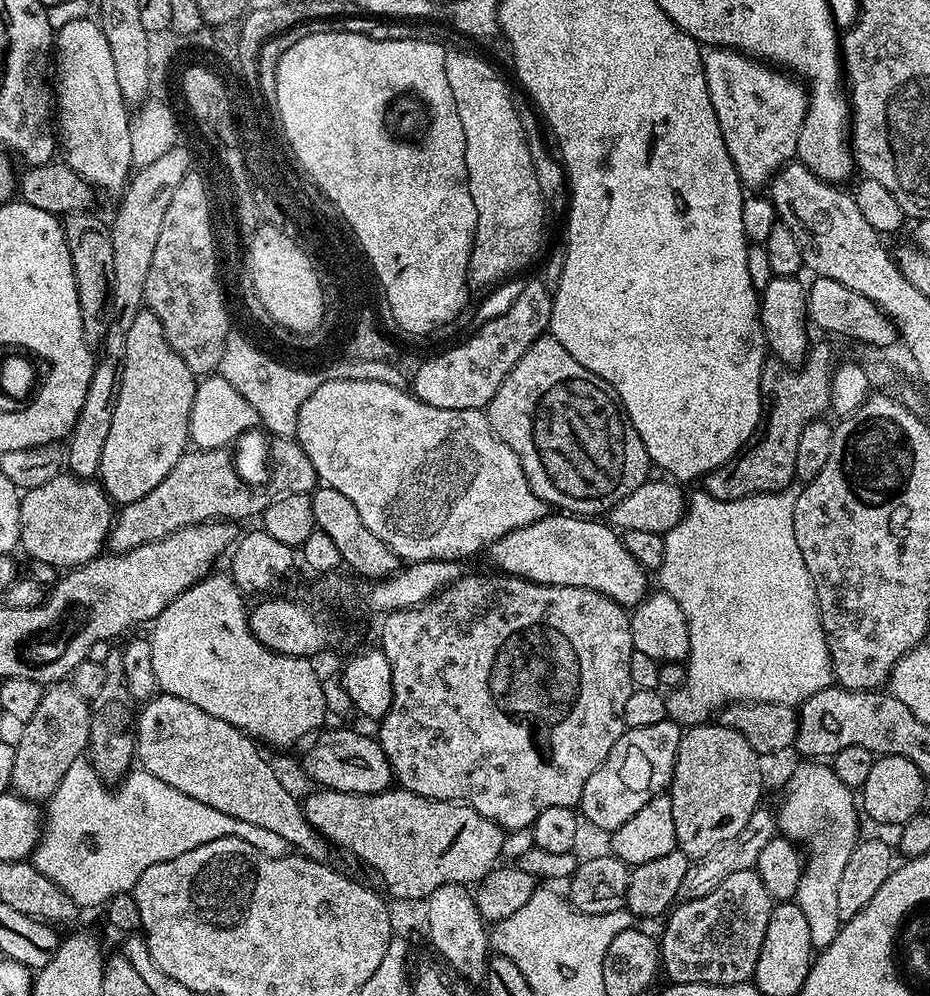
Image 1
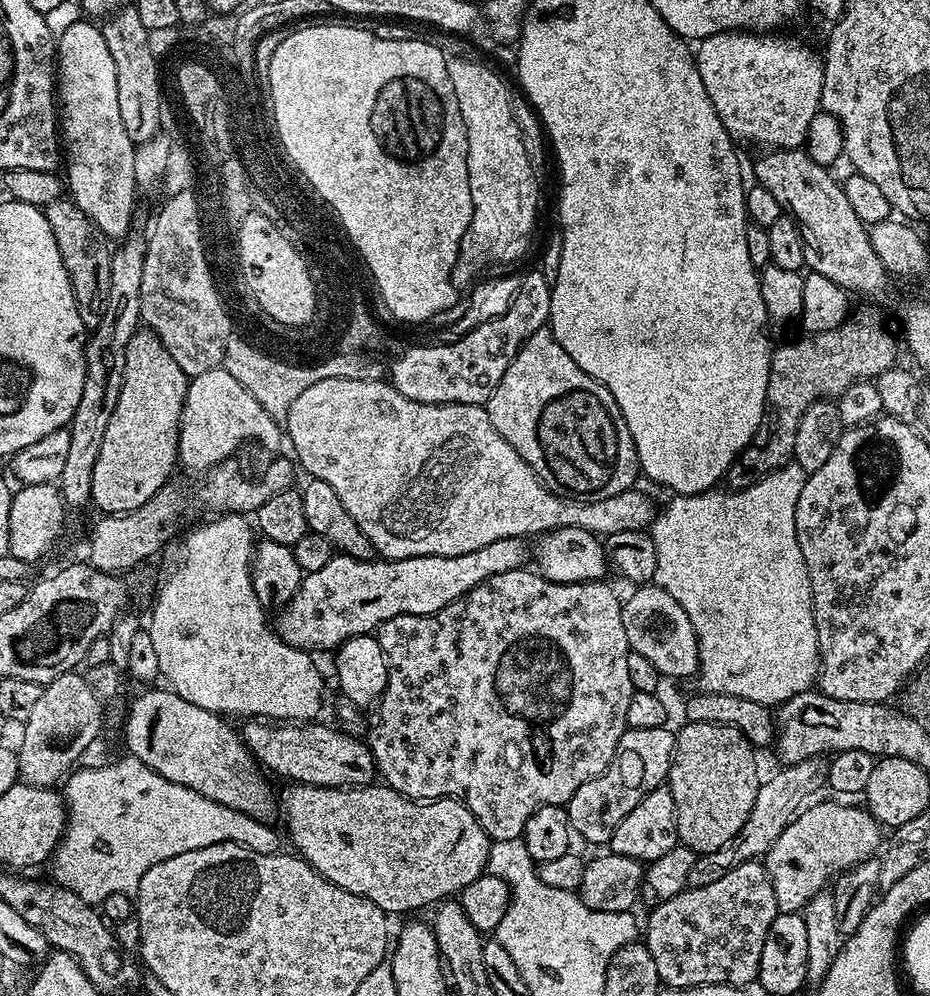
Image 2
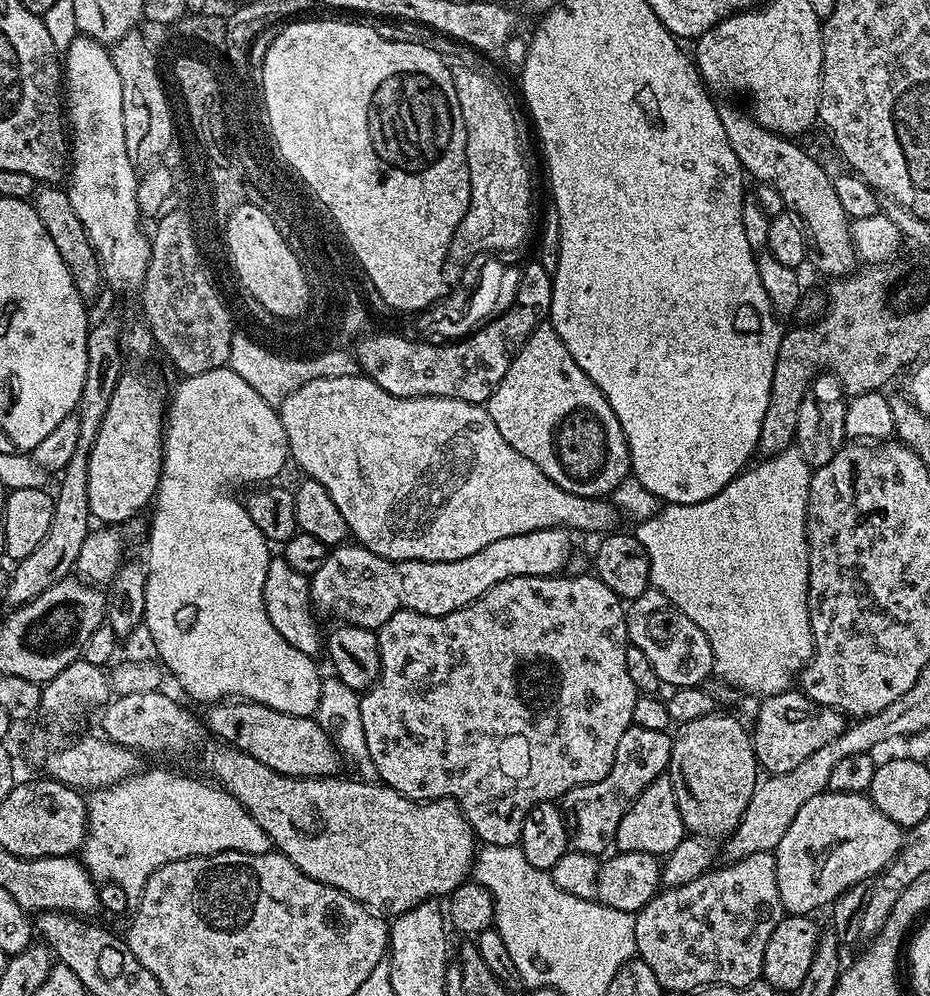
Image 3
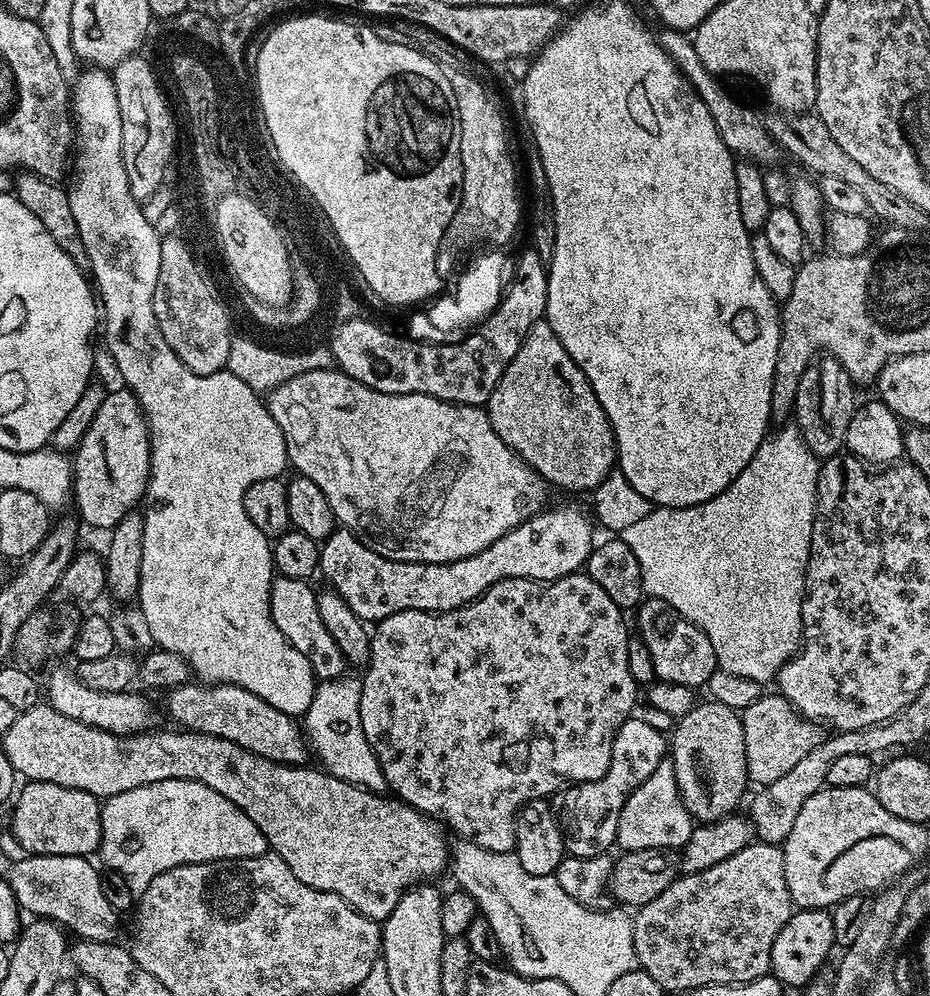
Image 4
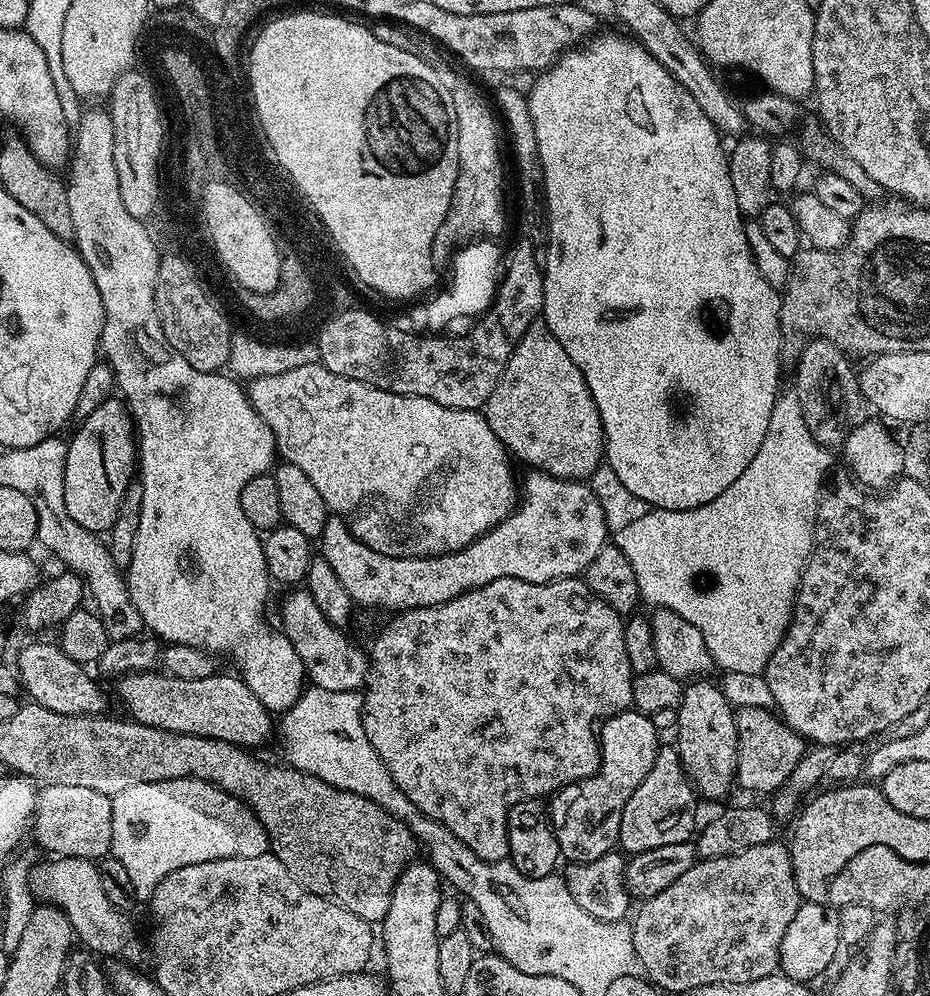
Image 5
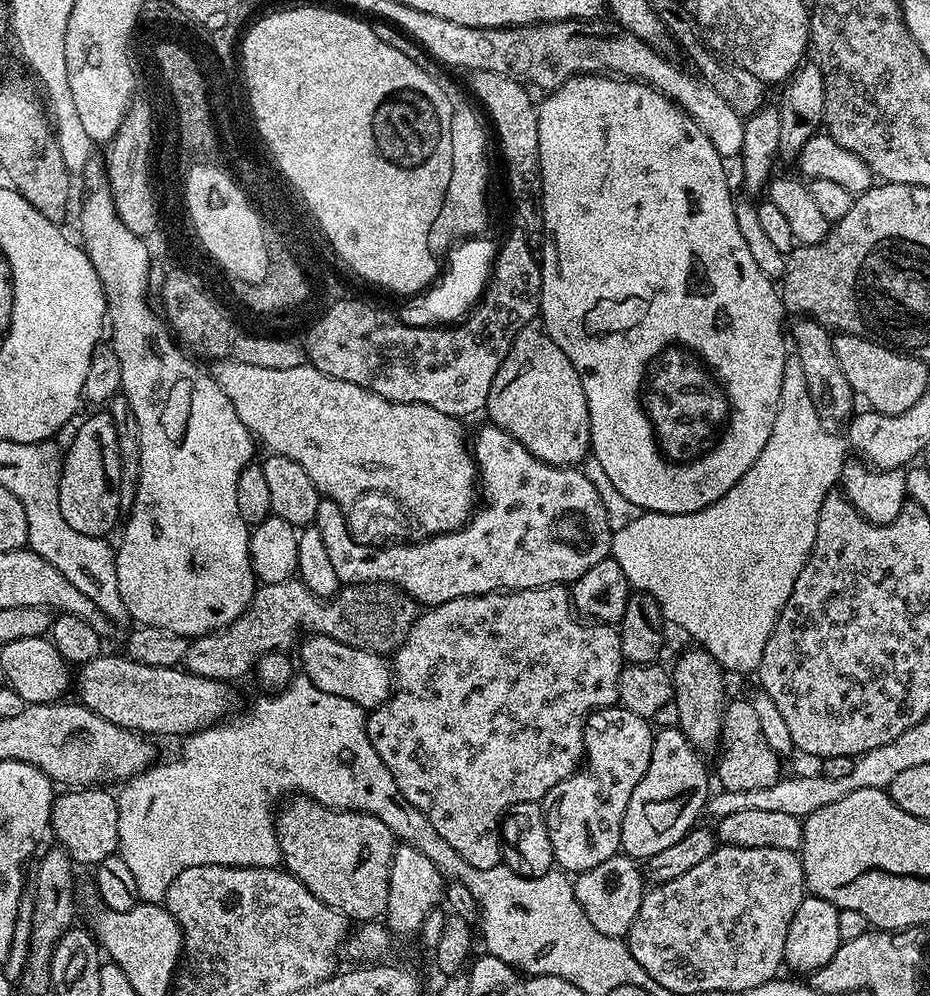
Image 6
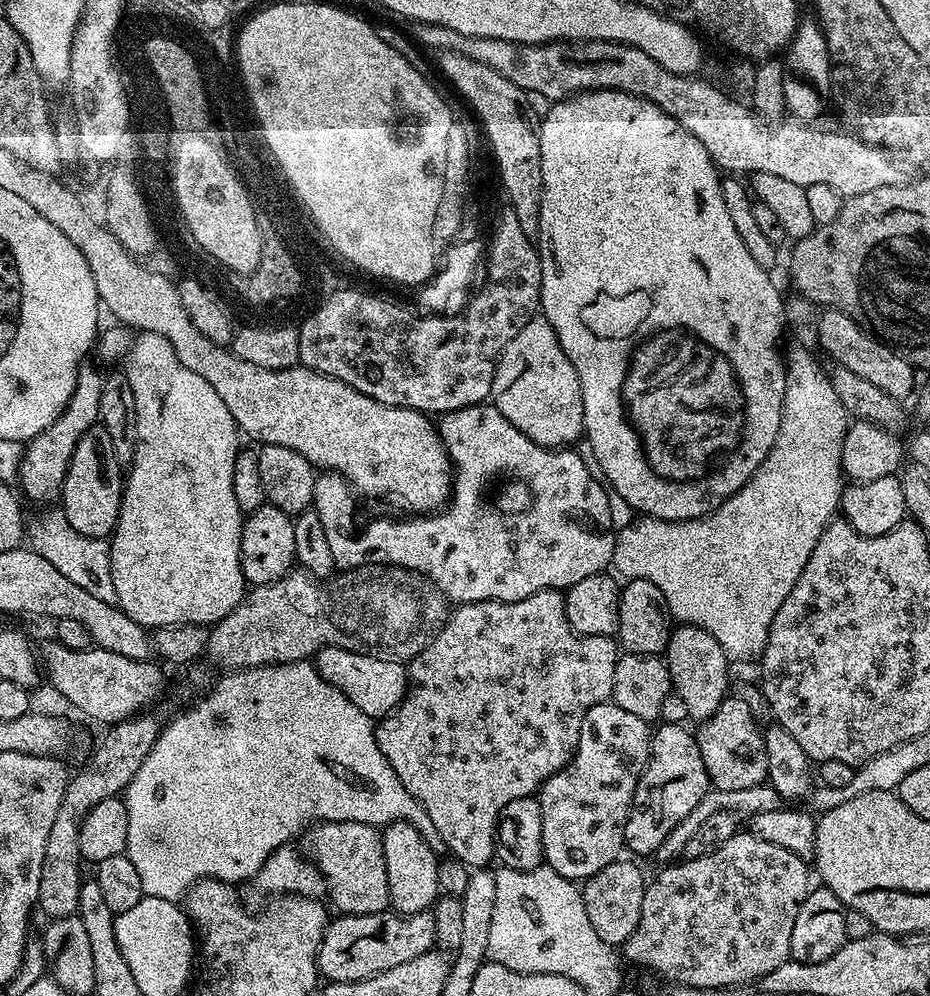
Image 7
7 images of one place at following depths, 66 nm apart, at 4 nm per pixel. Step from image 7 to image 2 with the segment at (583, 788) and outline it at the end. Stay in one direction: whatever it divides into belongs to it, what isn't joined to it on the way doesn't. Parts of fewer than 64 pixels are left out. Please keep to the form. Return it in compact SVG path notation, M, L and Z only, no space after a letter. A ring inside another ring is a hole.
M665 726L654 730L634 730L629 728L618 742L618 750L610 766L600 776L578 786L568 799L568 824L573 833L592 844L607 845L614 830L650 790L661 787L667 781L672 765L672 751L676 745L673 729Z

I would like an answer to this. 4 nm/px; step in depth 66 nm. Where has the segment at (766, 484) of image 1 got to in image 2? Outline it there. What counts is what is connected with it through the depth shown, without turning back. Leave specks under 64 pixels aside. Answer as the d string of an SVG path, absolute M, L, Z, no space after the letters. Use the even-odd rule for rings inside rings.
M860 308L851 313L844 323L834 330L814 332L801 335L801 340L793 344L784 344L775 349L770 362L770 378L766 386L766 402L764 403L764 420L758 426L751 444L741 452L740 457L726 473L726 484L729 489L749 488L754 482L770 472L777 472L793 463L794 437L798 435L798 422L802 422L802 414L815 400L838 398L851 384L875 381L876 376L888 371L897 363L896 340L888 333L884 325L884 316L876 308Z

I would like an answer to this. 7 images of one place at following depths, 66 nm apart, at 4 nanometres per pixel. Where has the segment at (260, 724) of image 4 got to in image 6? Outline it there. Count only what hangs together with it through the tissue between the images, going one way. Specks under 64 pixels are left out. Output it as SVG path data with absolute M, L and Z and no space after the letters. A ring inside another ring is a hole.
M127 655L95 656L80 669L79 703L90 709L94 714L106 718L106 722L114 722L114 726L129 728L131 732L156 736L180 736L204 731L213 724L219 724L229 715L228 707L232 704L232 692L227 683L222 680L211 680L195 676L192 672L185 672L183 667L163 668L162 666L146 666L136 660L129 660Z

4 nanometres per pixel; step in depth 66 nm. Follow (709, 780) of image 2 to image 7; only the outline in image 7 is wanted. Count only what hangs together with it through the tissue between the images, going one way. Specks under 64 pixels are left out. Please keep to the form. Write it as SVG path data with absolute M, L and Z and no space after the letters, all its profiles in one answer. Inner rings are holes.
M680 624L671 629L666 663L672 679L673 693L678 698L682 698L688 720L692 722L708 720L710 714L718 710L724 697L729 695L728 667L730 667L730 661L722 650L722 646L718 646L716 639L705 628L694 624Z

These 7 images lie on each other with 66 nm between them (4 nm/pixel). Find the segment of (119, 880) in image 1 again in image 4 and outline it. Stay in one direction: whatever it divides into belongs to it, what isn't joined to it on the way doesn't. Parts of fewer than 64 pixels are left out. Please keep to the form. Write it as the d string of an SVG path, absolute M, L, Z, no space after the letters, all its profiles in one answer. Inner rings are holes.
M167 780L154 782L146 786L138 786L129 792L114 794L103 801L102 838L98 856L104 859L103 867L109 872L122 874L126 878L126 886L130 886L133 897L139 898L166 870L174 870L187 864L205 864L211 860L249 860L255 856L263 856L269 851L266 838L234 802L222 798L210 786L197 780Z

